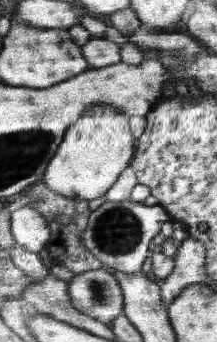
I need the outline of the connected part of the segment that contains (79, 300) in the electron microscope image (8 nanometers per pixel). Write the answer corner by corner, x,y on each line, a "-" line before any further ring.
85,271
66,283
68,296
74,309
102,323
116,320
122,313
122,293
110,271

